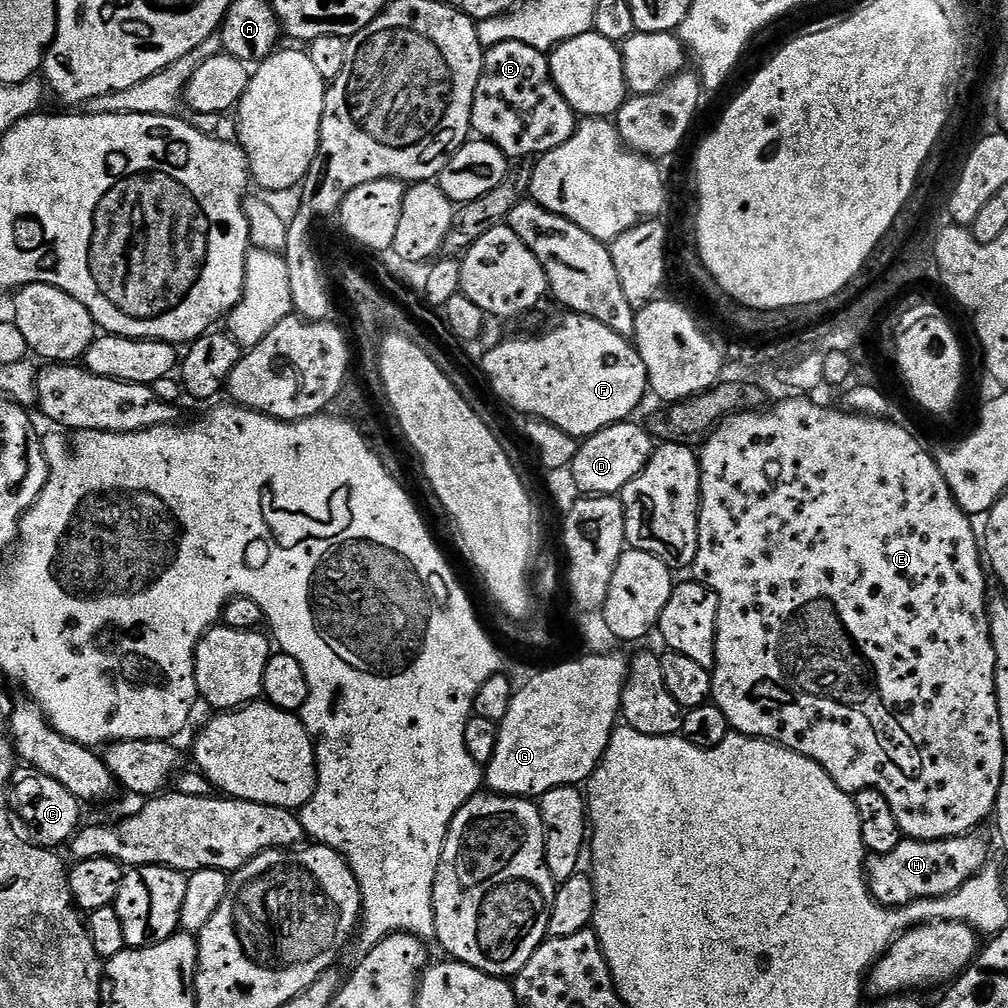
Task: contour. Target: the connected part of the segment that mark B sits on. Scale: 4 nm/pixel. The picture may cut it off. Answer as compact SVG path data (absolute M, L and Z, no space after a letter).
M502 42L498 46L487 49L484 53L482 74L478 78L478 90L474 90L474 106L472 107L472 132L481 140L497 144L505 156L532 156L539 158L550 150L562 146L562 142L570 142L570 138L578 127L576 111L562 98L558 86L552 81L548 56L534 46L526 46L526 42Z

